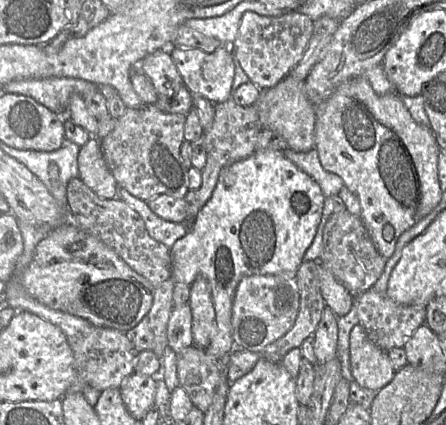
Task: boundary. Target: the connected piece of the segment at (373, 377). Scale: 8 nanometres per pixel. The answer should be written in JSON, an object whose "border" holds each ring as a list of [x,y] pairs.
{"border":[[[360,323],[350,333],[350,369],[354,381],[375,391],[388,384],[395,374],[387,351],[369,338]]]}

